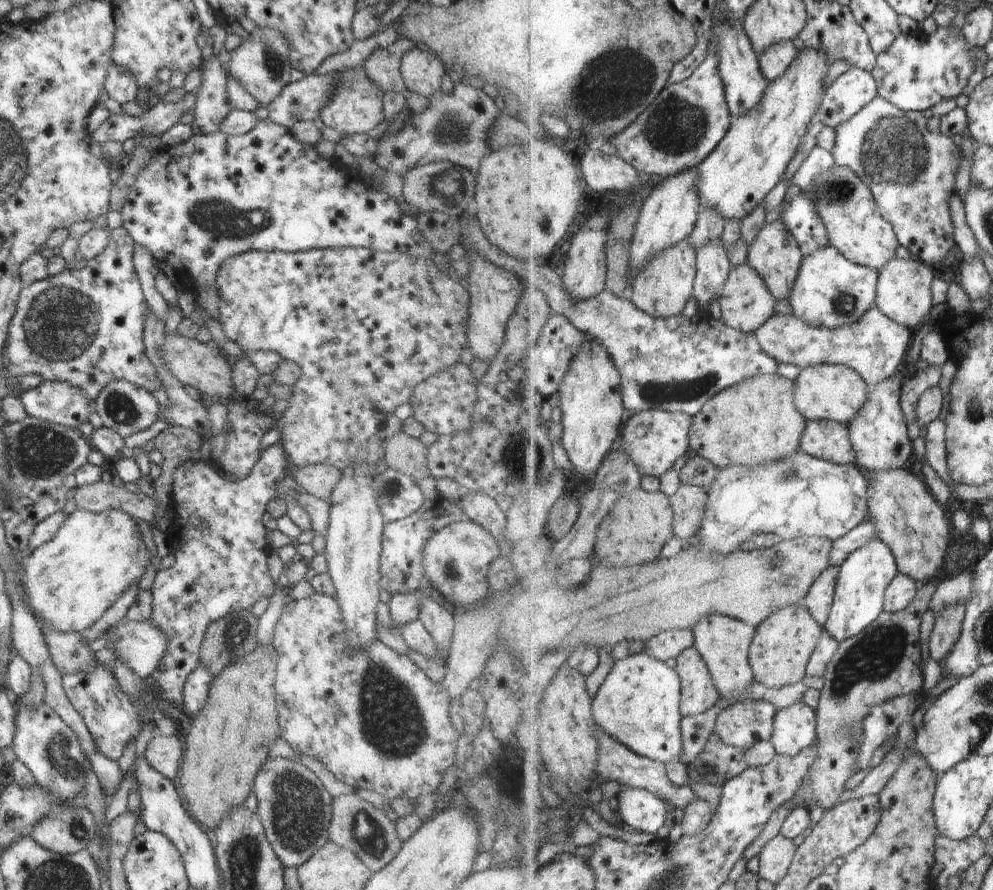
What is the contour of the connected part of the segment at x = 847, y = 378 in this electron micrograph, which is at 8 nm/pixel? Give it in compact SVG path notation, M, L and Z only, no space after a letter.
M818 364L818 366L804 368L797 382L796 404L808 421L834 420L846 425L852 424L852 420L856 420L856 416L866 406L868 396L872 392L870 390L872 386L860 372L838 364Z

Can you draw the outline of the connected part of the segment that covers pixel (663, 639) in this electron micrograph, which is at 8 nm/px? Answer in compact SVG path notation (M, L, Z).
M672 630L672 632L664 632L658 638L652 638L644 652L658 660L667 661L670 658L678 659L686 648L692 646L694 646L692 630Z

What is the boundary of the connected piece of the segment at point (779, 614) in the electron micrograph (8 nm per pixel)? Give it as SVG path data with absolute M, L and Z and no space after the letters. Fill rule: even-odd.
M786 606L782 610L776 610L764 626L758 628L754 646L752 646L752 666L756 674L756 681L768 686L768 688L782 689L807 678L808 666L816 648L822 642L822 636L826 632L825 627L816 622L806 606Z

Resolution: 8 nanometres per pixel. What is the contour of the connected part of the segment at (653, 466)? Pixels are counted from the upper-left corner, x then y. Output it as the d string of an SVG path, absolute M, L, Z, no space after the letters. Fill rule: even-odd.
M662 409L640 412L627 422L623 445L636 460L642 474L660 477L668 470L674 469L676 462L688 454L692 446L691 432L694 424L695 418L684 412L669 412Z

